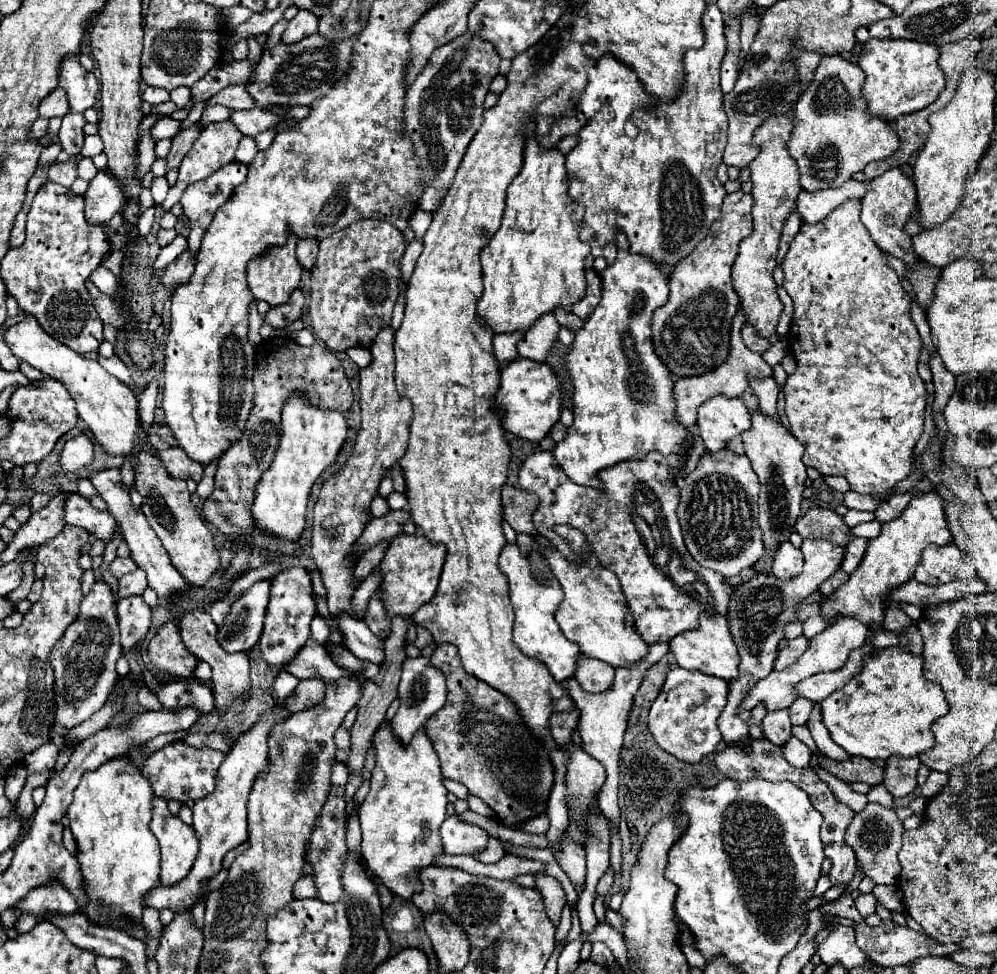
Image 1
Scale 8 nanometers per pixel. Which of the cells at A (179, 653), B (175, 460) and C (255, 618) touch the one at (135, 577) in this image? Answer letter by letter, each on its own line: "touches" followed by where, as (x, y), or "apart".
A: apart
B: apart
C: apart

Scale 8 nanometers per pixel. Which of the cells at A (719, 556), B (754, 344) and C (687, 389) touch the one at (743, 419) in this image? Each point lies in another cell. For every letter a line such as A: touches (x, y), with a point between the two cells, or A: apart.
A: touches (715, 451)
B: apart
C: touches (712, 397)

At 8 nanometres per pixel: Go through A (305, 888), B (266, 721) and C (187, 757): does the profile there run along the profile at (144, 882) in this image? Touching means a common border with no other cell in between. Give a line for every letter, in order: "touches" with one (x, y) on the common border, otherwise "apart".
A: apart
B: touches (145, 893)
C: touches (149, 781)

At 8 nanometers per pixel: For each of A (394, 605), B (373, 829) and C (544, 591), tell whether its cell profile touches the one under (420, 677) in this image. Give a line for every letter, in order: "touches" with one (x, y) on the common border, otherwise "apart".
A: apart
B: touches (397, 738)
C: apart

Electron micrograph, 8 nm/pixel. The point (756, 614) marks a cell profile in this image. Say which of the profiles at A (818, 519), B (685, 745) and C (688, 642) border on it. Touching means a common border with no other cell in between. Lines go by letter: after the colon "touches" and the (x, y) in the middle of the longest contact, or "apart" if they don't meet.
A: touches (825, 539)
B: touches (721, 712)
C: touches (735, 647)

